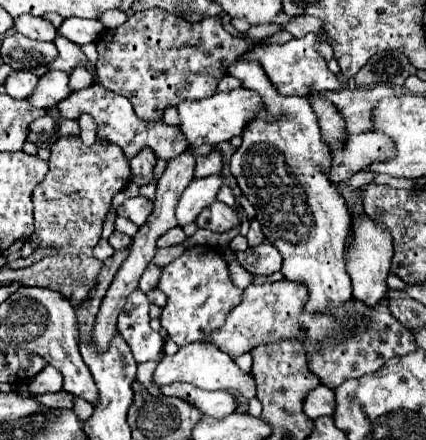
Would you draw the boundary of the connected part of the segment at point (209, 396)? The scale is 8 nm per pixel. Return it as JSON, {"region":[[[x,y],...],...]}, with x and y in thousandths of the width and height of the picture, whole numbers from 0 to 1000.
{"region":[[[406,870],[397,880],[378,880],[378,889],[383,898],[420,902],[448,916],[458,930],[467,930],[486,948],[523,952],[552,934],[552,907],[533,889],[477,889],[434,870]]]}

